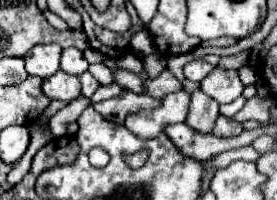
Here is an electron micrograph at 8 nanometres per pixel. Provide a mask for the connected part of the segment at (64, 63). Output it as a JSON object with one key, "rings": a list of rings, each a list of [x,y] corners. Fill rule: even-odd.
{"rings":[[[65,48],[61,54],[61,70],[71,74],[71,76],[79,76],[83,72],[87,72],[89,64],[83,58],[83,52],[77,48]]]}

